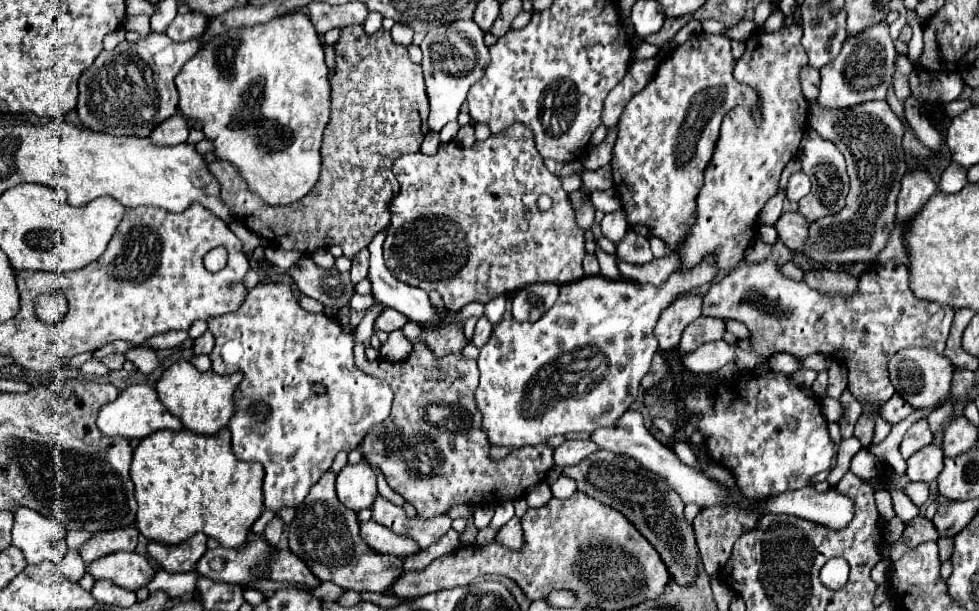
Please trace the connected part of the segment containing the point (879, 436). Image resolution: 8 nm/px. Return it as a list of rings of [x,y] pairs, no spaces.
[[[871,408],[871,410],[875,414],[875,438],[873,440],[883,440],[883,438],[887,438],[887,434],[891,432],[893,426],[879,416],[879,408]]]

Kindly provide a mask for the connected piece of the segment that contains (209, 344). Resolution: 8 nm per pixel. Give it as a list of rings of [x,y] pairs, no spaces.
[[[205,332],[199,340],[195,340],[193,352],[195,352],[195,354],[209,354],[209,352],[213,350],[213,344],[215,344],[215,340],[213,340],[211,332]]]

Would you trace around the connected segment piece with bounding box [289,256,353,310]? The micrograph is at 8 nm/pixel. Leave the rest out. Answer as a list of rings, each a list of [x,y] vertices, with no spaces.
[[[305,256],[299,264],[295,264],[289,270],[289,274],[303,294],[319,300],[323,306],[339,310],[347,306],[349,298],[353,296],[353,284],[349,280],[349,272],[341,274],[335,268],[333,272],[319,268],[309,256]]]

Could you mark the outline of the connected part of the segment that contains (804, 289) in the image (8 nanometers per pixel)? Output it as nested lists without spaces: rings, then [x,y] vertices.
[[[765,260],[761,264],[743,264],[727,274],[721,282],[713,284],[703,296],[703,316],[733,318],[747,326],[751,336],[751,350],[739,350],[735,364],[741,372],[749,372],[755,366],[769,362],[775,352],[791,352],[795,356],[811,354],[833,354],[849,370],[849,390],[861,404],[883,404],[893,394],[895,388],[889,384],[887,374],[887,356],[905,346],[927,346],[937,352],[945,350],[949,336],[953,310],[917,298],[909,288],[909,272],[903,262],[891,260],[887,264],[871,264],[859,276],[859,288],[855,294],[821,294],[809,288],[805,282],[797,282],[781,272],[781,264],[775,260]]]

